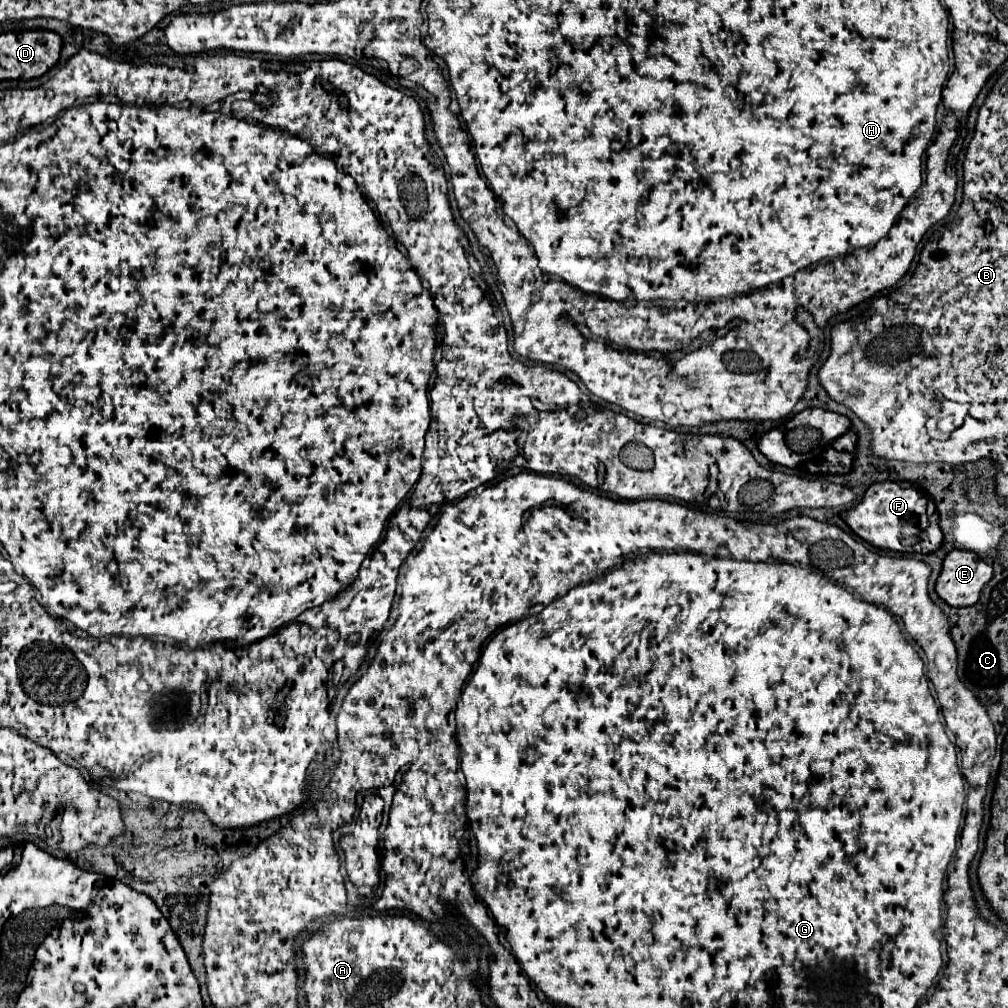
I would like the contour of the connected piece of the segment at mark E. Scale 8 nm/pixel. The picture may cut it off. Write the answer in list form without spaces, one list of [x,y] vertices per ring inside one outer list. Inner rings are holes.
[[[951,550],[937,578],[937,594],[949,606],[977,604],[983,586],[993,578],[993,568],[975,552]]]

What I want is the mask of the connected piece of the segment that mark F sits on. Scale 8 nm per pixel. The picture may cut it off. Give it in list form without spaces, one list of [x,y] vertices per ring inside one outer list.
[[[879,482],[869,486],[863,500],[841,516],[861,540],[875,548],[903,554],[931,554],[941,548],[943,534],[939,528],[939,516],[929,516],[927,504],[929,500],[923,490],[911,482]]]

